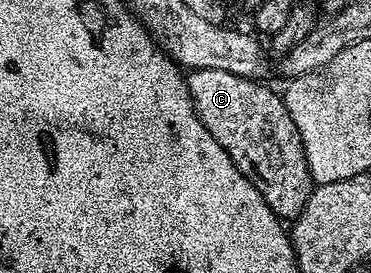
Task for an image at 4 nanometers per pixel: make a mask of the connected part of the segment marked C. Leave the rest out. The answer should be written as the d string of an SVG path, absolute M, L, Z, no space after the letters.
M197 68L187 73L186 79L202 126L218 138L218 146L230 154L234 166L254 182L258 194L266 198L266 206L270 206L281 221L295 220L302 206L306 206L314 185L298 126L294 126L290 110L286 110L283 95L260 84L264 82L259 79L248 80L245 76L230 74L230 70Z

